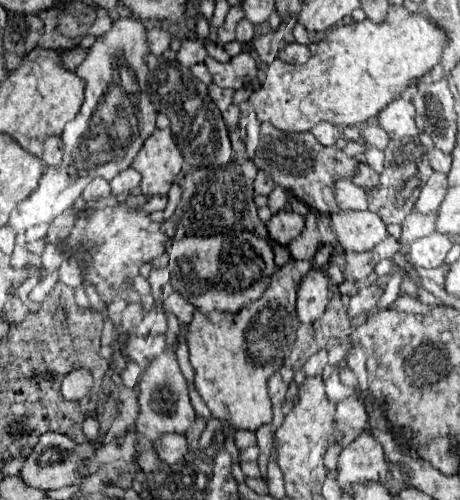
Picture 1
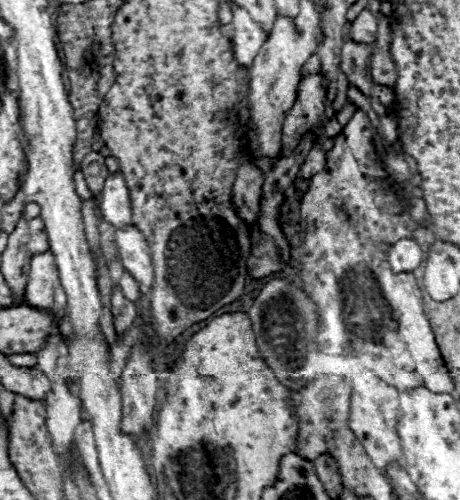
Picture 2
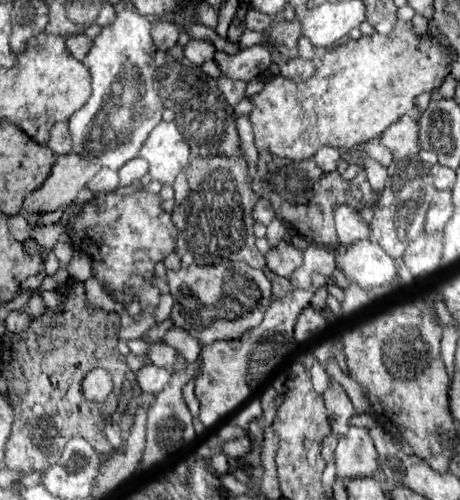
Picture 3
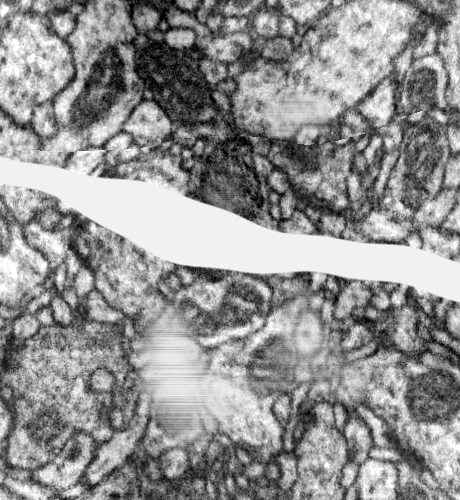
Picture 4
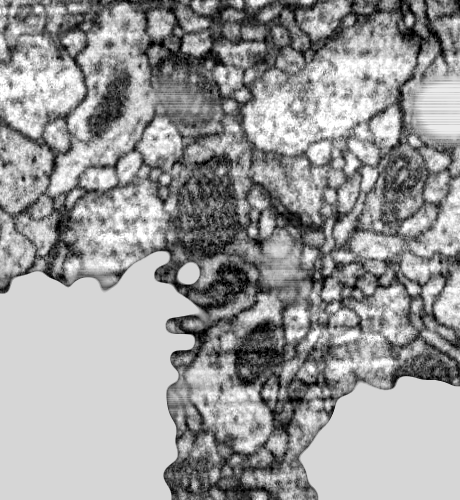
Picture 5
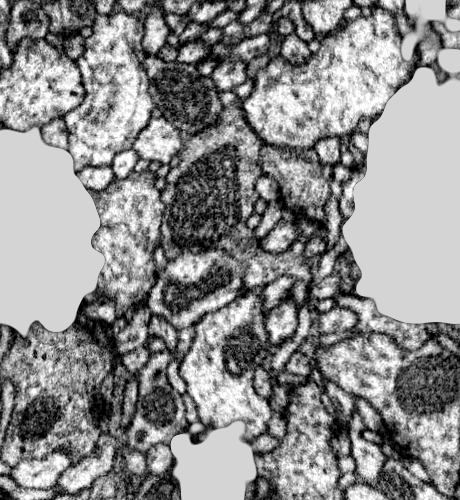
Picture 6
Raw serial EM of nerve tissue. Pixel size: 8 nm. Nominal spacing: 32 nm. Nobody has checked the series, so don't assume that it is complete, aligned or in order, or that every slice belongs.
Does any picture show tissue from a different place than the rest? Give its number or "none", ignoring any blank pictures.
2

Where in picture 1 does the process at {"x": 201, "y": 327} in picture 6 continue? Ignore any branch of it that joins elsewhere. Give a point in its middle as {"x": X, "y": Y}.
{"x": 232, "y": 357}

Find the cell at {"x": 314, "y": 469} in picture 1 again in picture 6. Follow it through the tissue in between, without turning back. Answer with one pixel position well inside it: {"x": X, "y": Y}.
{"x": 304, "y": 472}

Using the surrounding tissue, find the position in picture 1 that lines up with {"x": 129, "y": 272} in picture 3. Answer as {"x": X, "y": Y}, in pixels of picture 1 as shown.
{"x": 115, "y": 278}

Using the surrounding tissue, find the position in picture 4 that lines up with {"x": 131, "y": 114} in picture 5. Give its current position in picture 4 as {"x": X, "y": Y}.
{"x": 118, "y": 99}

